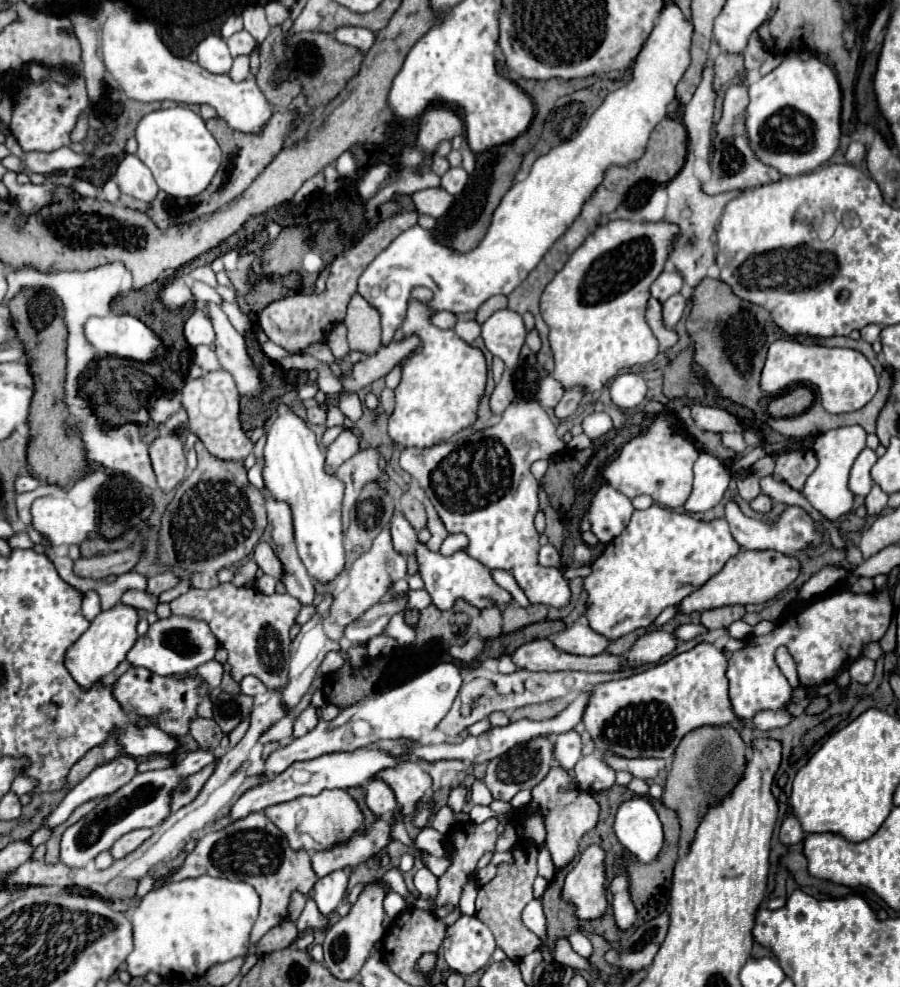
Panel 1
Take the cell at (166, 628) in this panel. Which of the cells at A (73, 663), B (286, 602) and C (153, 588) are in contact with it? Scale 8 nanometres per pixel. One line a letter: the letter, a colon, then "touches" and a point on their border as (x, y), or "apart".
A: touches (131, 647)
B: touches (201, 620)
C: apart

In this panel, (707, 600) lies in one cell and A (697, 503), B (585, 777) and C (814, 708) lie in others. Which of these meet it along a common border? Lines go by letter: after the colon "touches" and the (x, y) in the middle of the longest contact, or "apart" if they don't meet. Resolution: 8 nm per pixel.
A: apart
B: apart
C: apart

